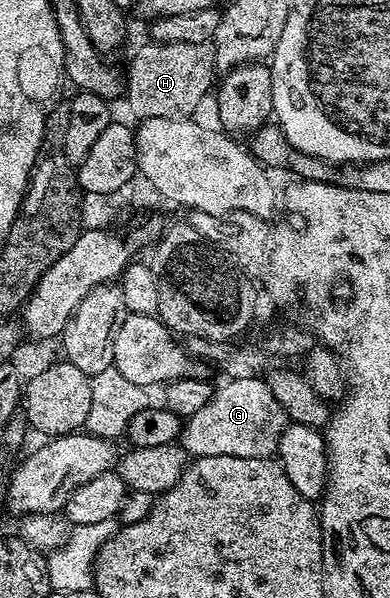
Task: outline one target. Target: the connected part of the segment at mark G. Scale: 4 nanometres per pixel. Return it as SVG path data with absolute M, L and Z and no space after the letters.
M231 377L223 382L196 415L185 418L180 438L182 450L191 458L208 455L240 455L240 459L274 457L288 418L268 383L262 377Z

